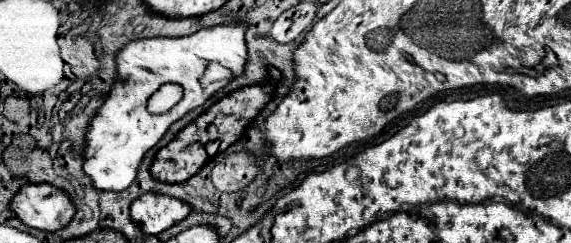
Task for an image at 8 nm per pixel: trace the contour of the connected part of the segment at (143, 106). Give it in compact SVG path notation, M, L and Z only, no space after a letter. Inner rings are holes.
M217 25L211 29L201 29L189 37L155 37L139 39L127 43L117 53L117 73L119 81L109 91L103 105L97 109L95 117L89 123L85 133L85 155L83 155L83 173L91 179L93 187L101 191L125 191L137 175L137 169L143 161L143 155L165 135L165 131L181 119L191 109L203 105L217 89L225 87L229 81L213 81L203 85L201 79L209 63L219 63L227 67L233 77L243 73L247 63L247 45L245 45L245 25ZM165 83L177 83L183 87L183 97L165 113L151 113L147 109L149 97Z

